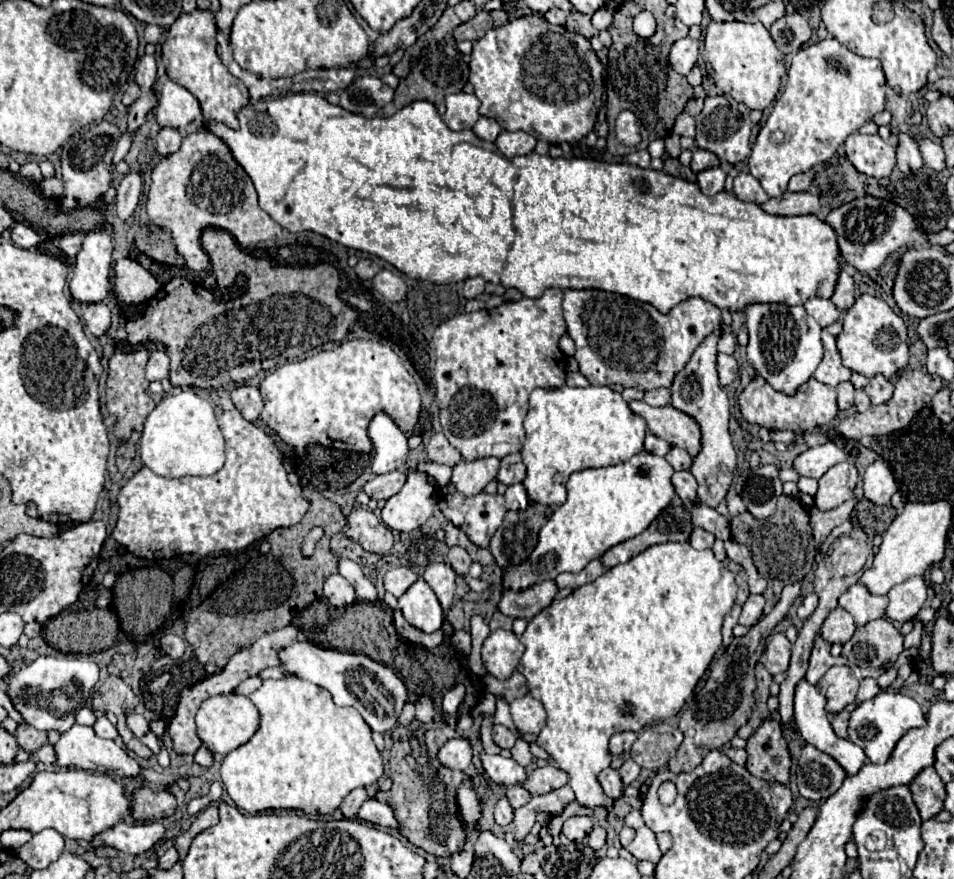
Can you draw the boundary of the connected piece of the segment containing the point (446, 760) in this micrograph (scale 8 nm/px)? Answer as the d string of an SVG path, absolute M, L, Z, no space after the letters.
M452 738L448 740L440 752L438 760L454 770L466 770L472 766L472 744L468 738Z

